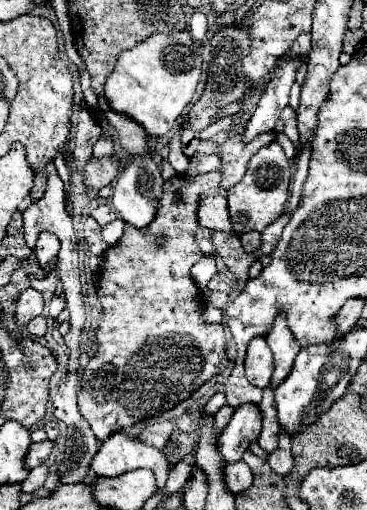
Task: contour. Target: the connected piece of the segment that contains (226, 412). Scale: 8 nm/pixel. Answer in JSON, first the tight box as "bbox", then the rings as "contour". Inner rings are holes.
{"bbox":[214,406,234,434],"contour":[[[222,406],[216,414],[214,414],[214,426],[216,426],[216,434],[222,434],[222,430],[228,426],[230,418],[232,418],[234,410],[230,406]]]}

